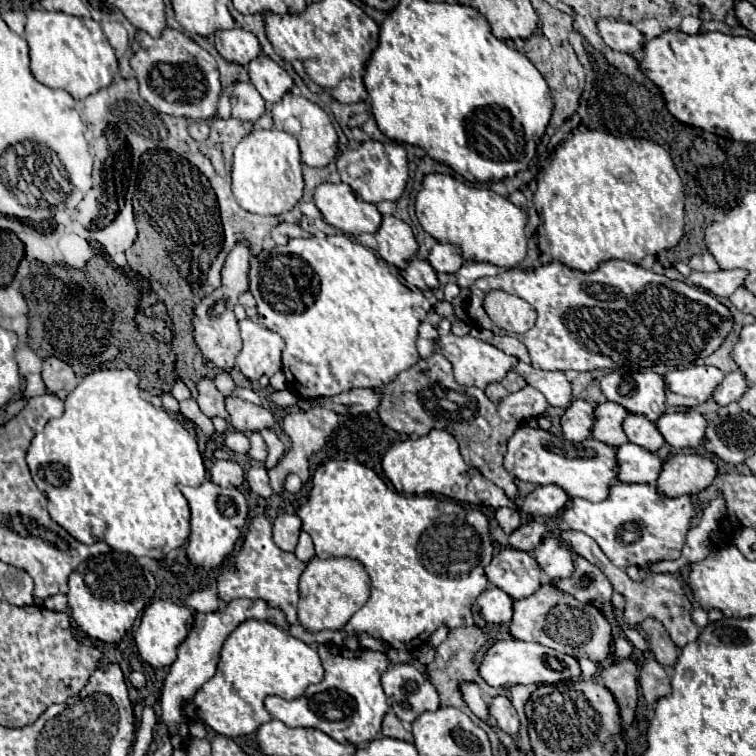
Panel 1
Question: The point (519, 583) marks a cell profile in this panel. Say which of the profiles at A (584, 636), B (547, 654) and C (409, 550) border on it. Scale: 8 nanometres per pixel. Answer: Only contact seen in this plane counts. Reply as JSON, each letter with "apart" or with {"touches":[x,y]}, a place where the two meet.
{"A":{"touches":[531,595]},"B":"apart","C":{"touches":[490,564]}}

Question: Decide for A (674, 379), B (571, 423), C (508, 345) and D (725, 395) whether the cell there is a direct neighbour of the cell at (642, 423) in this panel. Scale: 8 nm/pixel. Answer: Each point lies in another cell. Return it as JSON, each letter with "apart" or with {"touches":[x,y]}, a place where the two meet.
{"A":"apart","B":"apart","C":"apart","D":"apart"}

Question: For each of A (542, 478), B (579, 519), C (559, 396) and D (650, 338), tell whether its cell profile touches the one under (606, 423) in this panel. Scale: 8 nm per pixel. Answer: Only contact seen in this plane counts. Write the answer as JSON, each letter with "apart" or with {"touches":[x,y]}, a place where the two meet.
{"A":{"touches":[605,442]},"B":"apart","C":"apart","D":"apart"}

